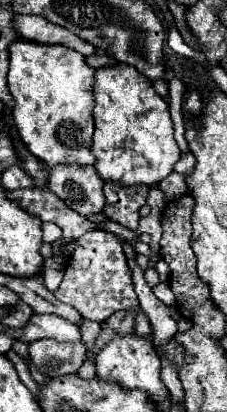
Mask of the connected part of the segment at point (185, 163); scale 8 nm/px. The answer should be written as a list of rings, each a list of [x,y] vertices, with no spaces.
[[[188,152],[174,165],[174,171],[185,175],[193,170],[195,162],[194,155]]]

